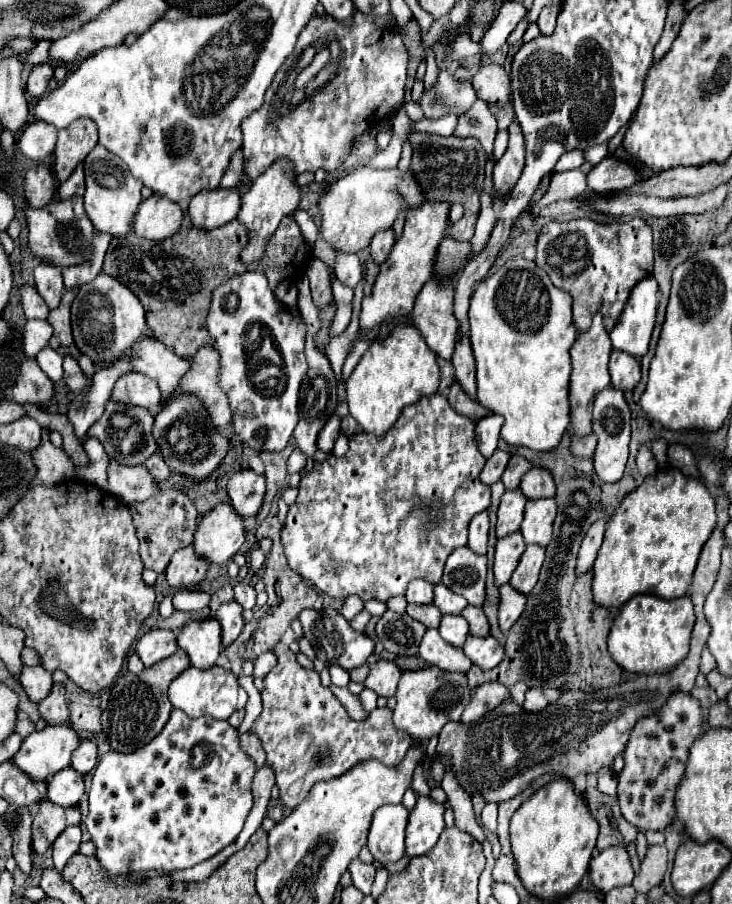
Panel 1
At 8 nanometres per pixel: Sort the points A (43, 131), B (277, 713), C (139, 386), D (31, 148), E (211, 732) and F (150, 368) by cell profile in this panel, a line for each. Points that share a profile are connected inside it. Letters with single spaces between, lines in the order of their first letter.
A D
B
C
E
F

